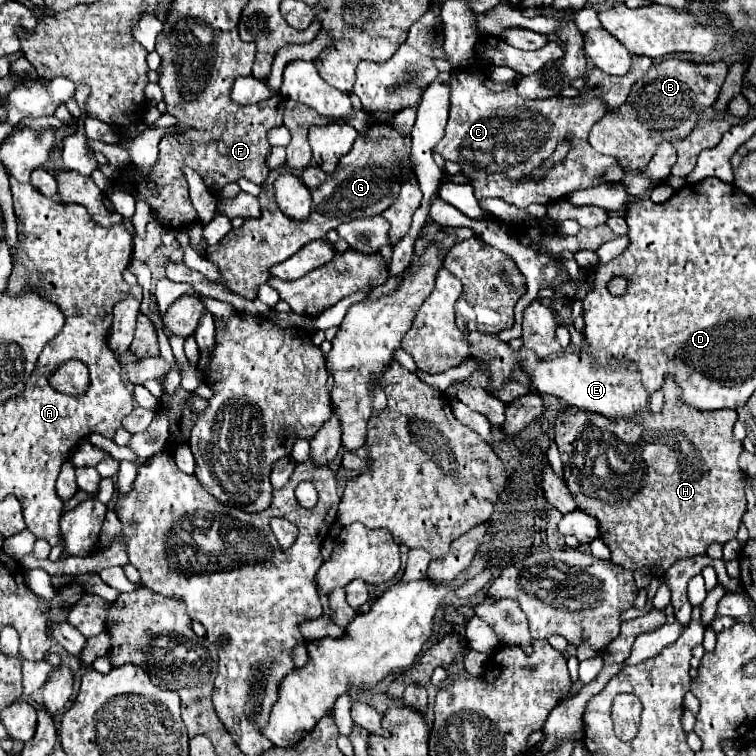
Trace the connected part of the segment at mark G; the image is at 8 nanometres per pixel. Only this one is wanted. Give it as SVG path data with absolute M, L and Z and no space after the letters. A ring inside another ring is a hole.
M387 123L369 125L365 133L355 139L351 151L343 155L337 171L333 171L327 181L319 185L319 189L311 191L315 209L311 211L307 221L295 223L293 219L287 219L279 209L263 211L259 219L247 219L241 229L229 231L223 237L223 245L219 245L217 249L209 249L207 259L219 267L225 285L233 293L245 299L255 299L257 287L269 279L269 269L289 259L305 243L325 237L331 229L337 229L337 225L345 221L381 215L381 211L395 203L403 183L403 169L413 169L409 151L409 135L399 133L393 125ZM261 239L265 241L265 245L261 245Z

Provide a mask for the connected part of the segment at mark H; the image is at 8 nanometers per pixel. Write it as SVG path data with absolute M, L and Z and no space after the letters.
M667 379L667 383L665 383L663 411L647 415L647 419L643 423L639 423L639 427L635 427L635 423L623 423L623 419L603 419L603 415L587 415L587 411L575 411L575 407L567 407L565 411L559 413L559 417L555 421L555 443L561 453L565 483L573 495L573 501L577 503L577 509L585 511L587 515L591 515L599 521L599 539L603 535L603 543L611 549L611 561L615 561L615 565L621 565L629 571L637 571L637 569L645 567L651 573L655 573L661 565L673 565L681 559L705 555L707 545L711 545L713 541L727 543L729 539L733 539L737 535L747 501L745 501L745 493L743 493L743 485L741 485L743 473L737 463L737 457L739 457L743 445L733 437L735 421L737 421L735 411L691 411L691 407L683 407L683 403L679 403L679 389L675 387L675 379Z

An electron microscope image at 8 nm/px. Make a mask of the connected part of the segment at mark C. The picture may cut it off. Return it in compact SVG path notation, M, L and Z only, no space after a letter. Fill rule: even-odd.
M457 69L451 73L449 101L449 123L443 139L437 143L437 153L461 165L463 173L471 177L477 199L499 197L525 209L531 203L561 199L577 189L619 183L625 175L625 169L615 163L615 159L595 153L587 141L595 121L609 113L599 97L525 101L517 95L515 85L507 85L503 91L491 91L475 71ZM565 139L571 139L565 161L551 167L543 179L533 177L533 171L539 169Z

